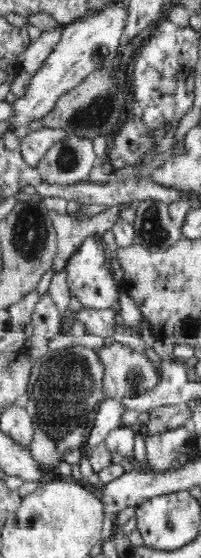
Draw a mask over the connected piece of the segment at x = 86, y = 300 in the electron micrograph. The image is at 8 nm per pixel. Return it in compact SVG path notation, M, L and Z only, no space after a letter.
M94 236L86 238L86 241L78 248L78 251L67 263L67 284L71 297L77 297L82 306L102 310L112 307L112 304L119 298L120 286L116 284L110 266L105 260L105 248Z

